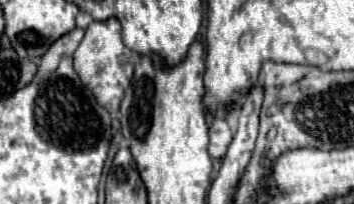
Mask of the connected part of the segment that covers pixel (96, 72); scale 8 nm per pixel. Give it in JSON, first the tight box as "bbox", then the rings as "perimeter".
{"bbox":[74,17,136,113],"perimeter":[[[110,17],[106,21],[92,21],[86,29],[86,35],[82,43],[78,45],[74,53],[74,69],[80,75],[82,83],[94,93],[96,101],[108,109],[110,113],[116,113],[120,109],[120,101],[124,97],[124,91],[130,85],[132,79],[132,63],[126,59],[134,59],[136,53],[128,49],[122,41],[122,27],[116,17]]]}

